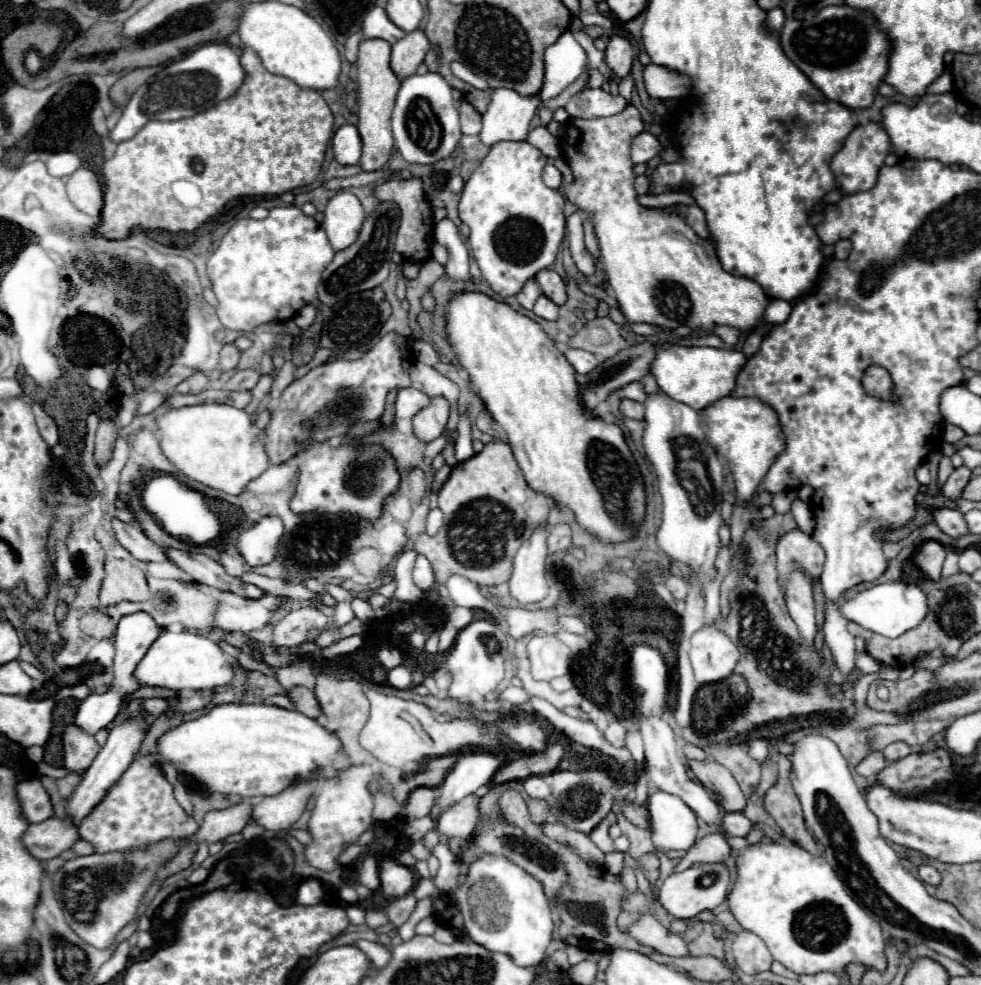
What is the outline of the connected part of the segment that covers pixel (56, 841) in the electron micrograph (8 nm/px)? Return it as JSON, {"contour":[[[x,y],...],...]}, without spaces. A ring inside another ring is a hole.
{"contour":[[[51,817],[41,823],[31,823],[21,837],[23,847],[41,863],[61,855],[79,839],[77,827],[67,819]]]}

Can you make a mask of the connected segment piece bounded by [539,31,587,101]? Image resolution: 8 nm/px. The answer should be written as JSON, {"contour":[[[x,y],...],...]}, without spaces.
{"contour":[[[565,31],[547,51],[545,51],[545,83],[541,89],[541,101],[549,101],[569,87],[587,65],[587,55],[583,47],[575,41],[571,31]]]}

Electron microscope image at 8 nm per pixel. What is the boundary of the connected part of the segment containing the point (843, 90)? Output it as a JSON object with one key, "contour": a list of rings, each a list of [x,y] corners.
{"contour":[[[847,5],[821,9],[817,13],[817,25],[789,19],[781,29],[781,47],[827,99],[851,109],[871,107],[875,89],[887,73],[891,49],[887,35],[875,27],[875,19]]]}

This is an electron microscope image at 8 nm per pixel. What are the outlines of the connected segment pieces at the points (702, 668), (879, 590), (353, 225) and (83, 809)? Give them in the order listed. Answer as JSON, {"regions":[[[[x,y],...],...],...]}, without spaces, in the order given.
{"regions":[[[[703,627],[693,637],[689,659],[695,679],[699,683],[715,683],[729,677],[739,659],[739,649],[729,637],[715,627]]],[[[901,581],[879,583],[871,589],[857,593],[851,599],[845,599],[841,603],[841,613],[845,619],[873,633],[879,633],[885,637],[899,637],[907,629],[913,629],[915,625],[919,625],[919,621],[923,621],[923,617],[927,615],[927,599],[923,597],[923,591],[917,585],[907,585]]],[[[339,191],[337,195],[333,195],[323,215],[325,219],[321,227],[335,251],[343,251],[351,243],[355,243],[355,237],[359,235],[359,229],[365,221],[365,211],[351,191]]],[[[141,709],[141,713],[137,717],[129,717],[127,721],[113,725],[107,737],[107,743],[101,747],[99,755],[93,759],[91,767],[83,773],[81,783],[75,787],[75,791],[71,793],[71,797],[67,799],[67,819],[71,819],[75,825],[79,825],[93,809],[95,805],[107,795],[107,791],[121,779],[121,775],[127,771],[127,767],[131,765],[131,761],[135,759],[147,731],[149,731],[149,715]]]]}

